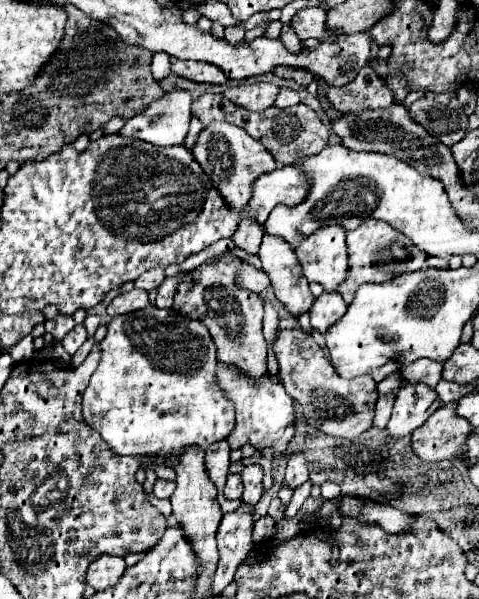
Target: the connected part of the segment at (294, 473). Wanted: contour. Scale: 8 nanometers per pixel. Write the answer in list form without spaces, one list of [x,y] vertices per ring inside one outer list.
[[[302,452],[298,454],[290,454],[286,460],[286,478],[284,484],[290,488],[298,488],[300,484],[304,484],[308,480],[308,460]]]

